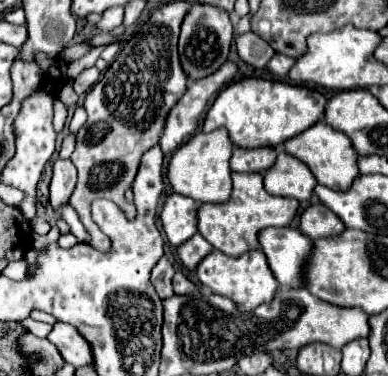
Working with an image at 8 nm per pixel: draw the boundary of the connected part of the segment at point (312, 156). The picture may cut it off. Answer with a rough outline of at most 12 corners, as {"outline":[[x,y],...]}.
{"outline":[[321,121],[281,145],[317,183],[349,189],[355,149]]}

